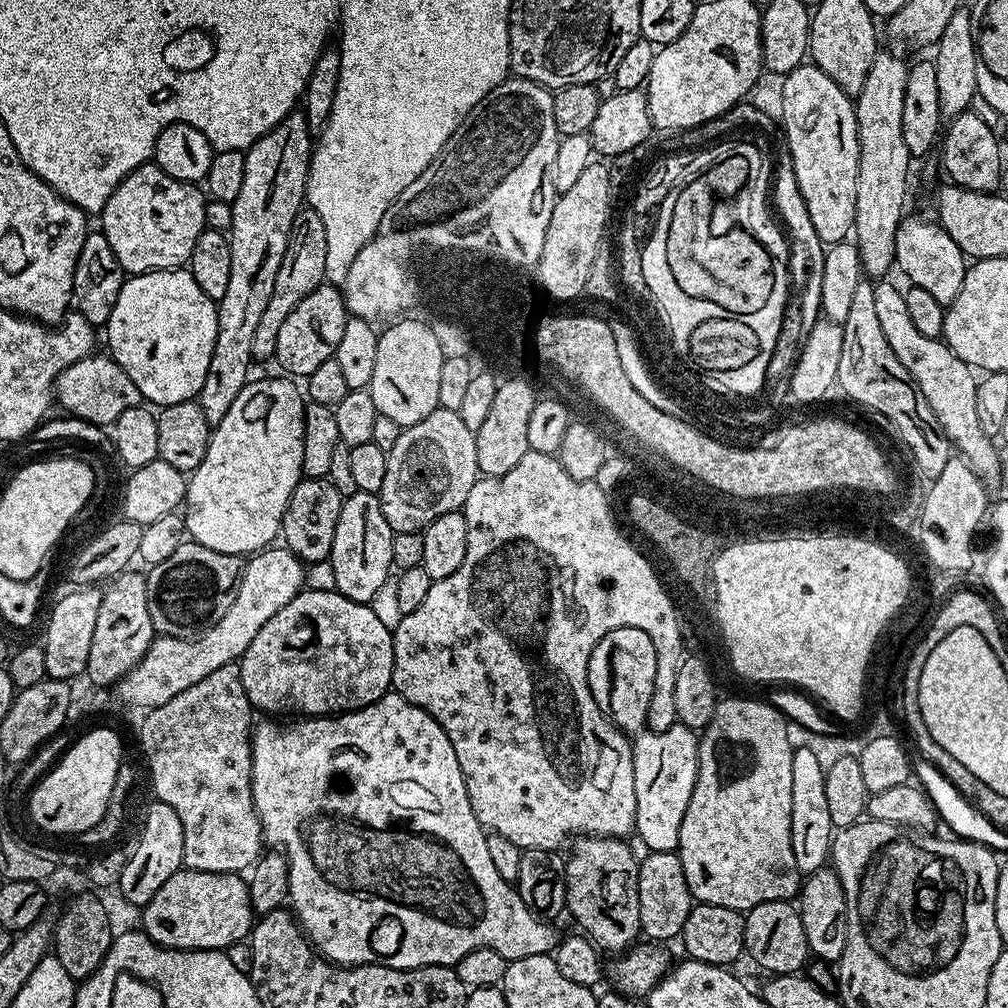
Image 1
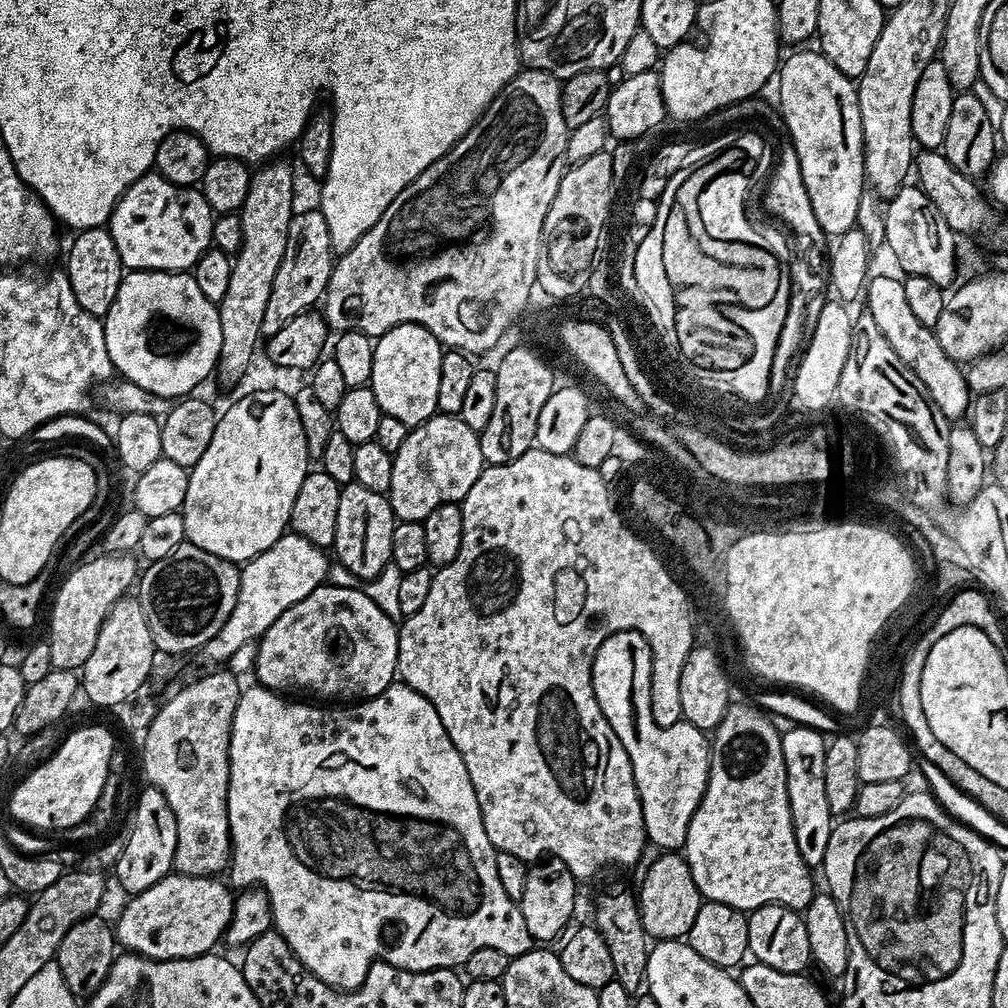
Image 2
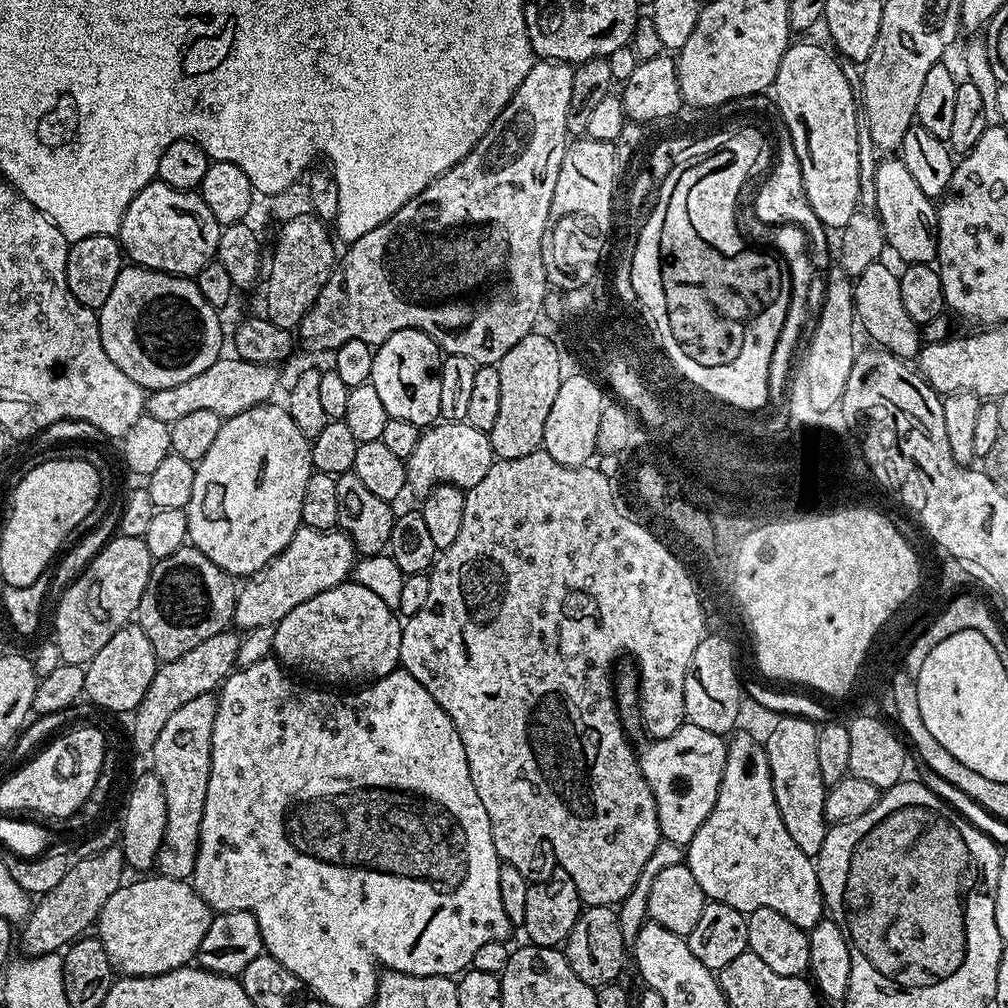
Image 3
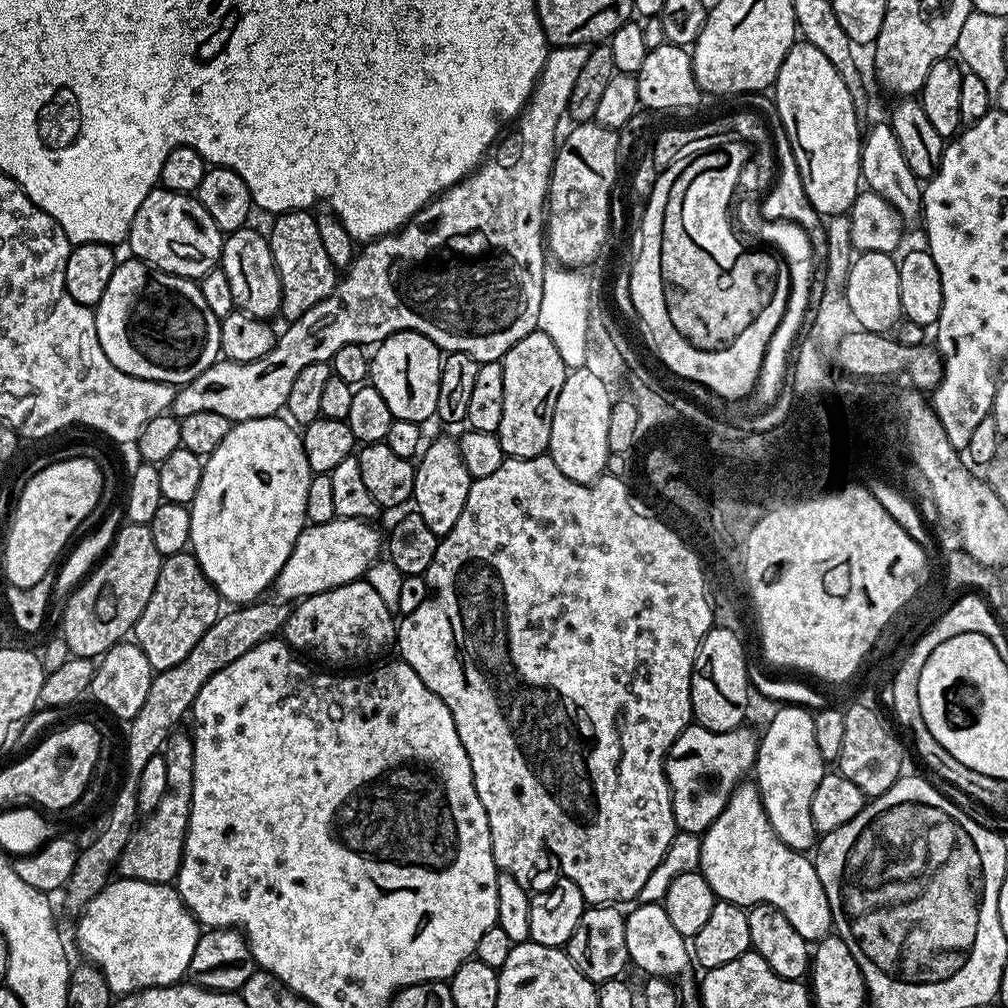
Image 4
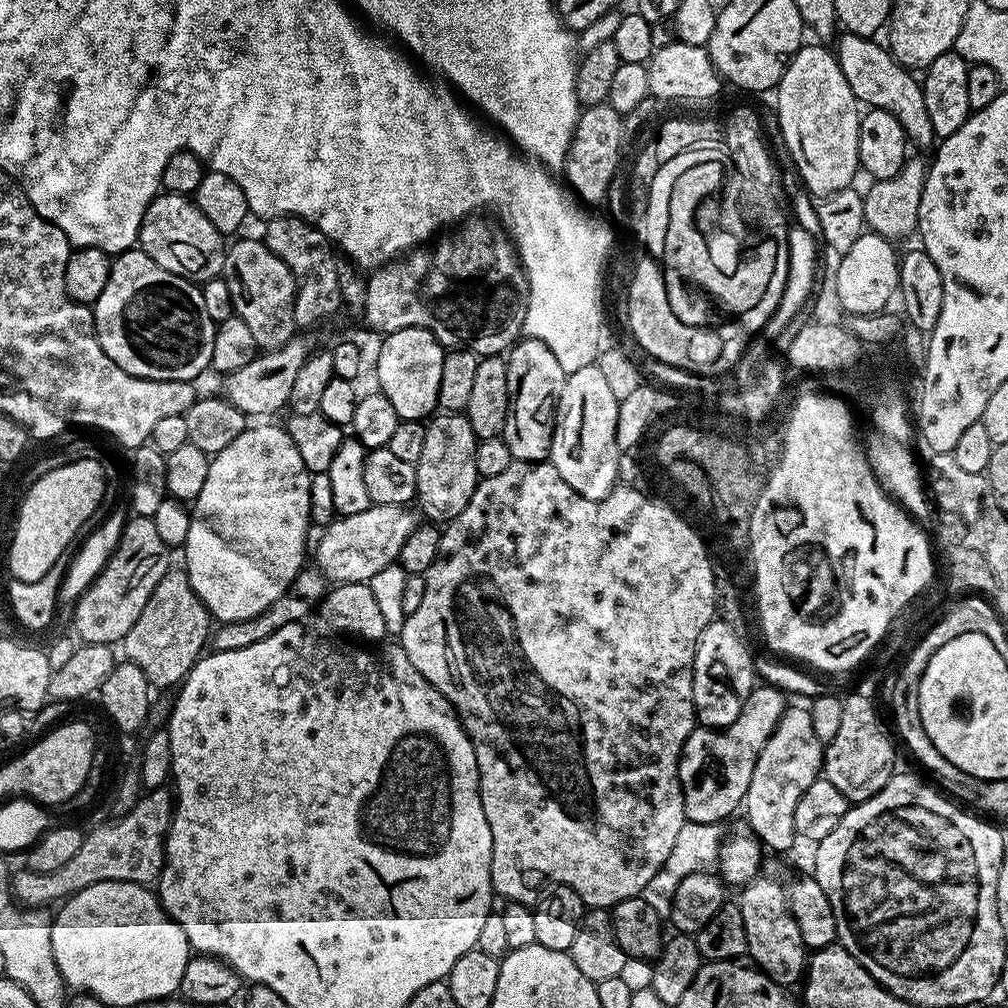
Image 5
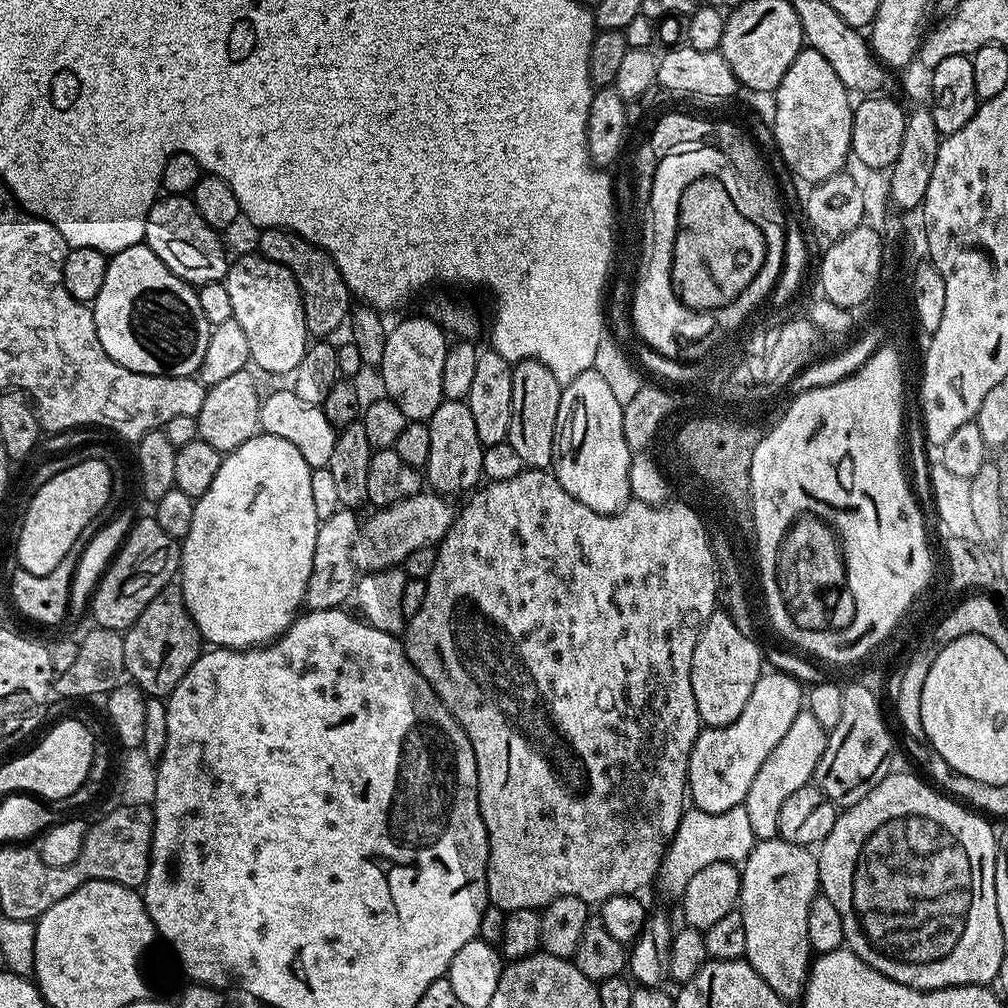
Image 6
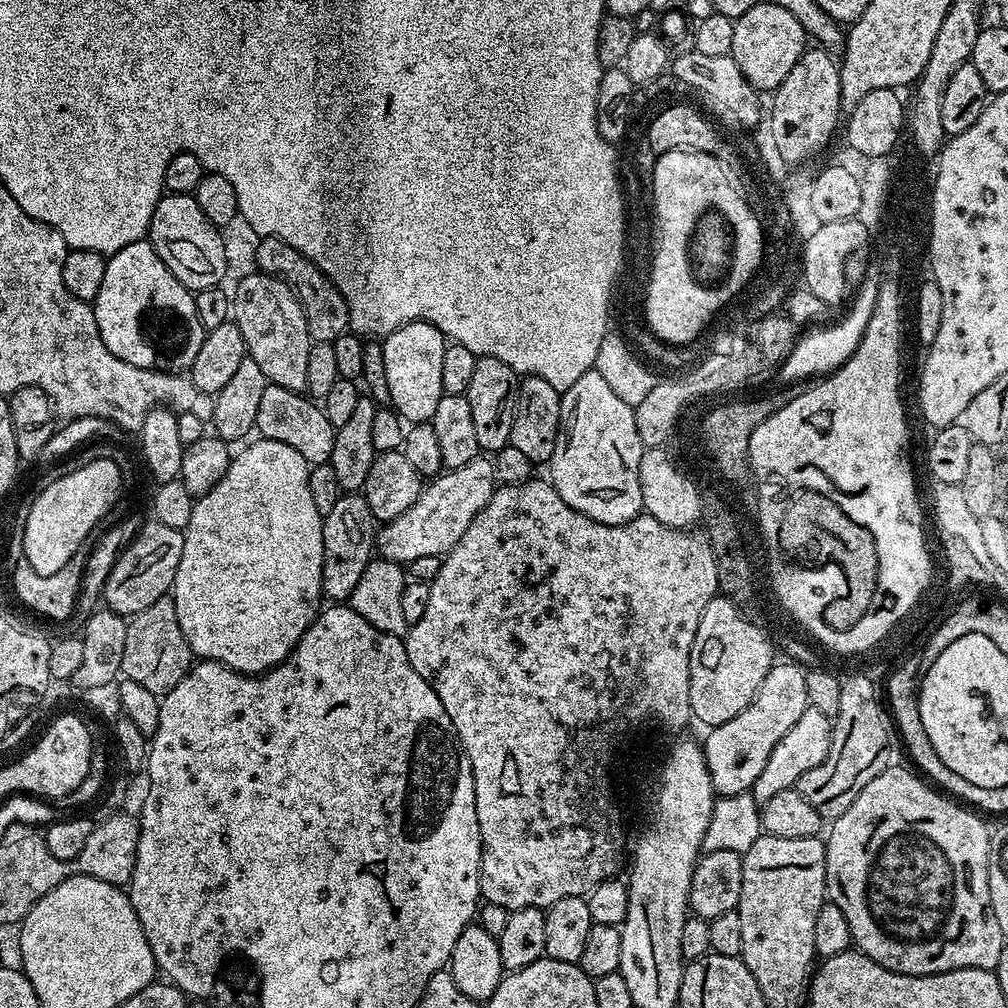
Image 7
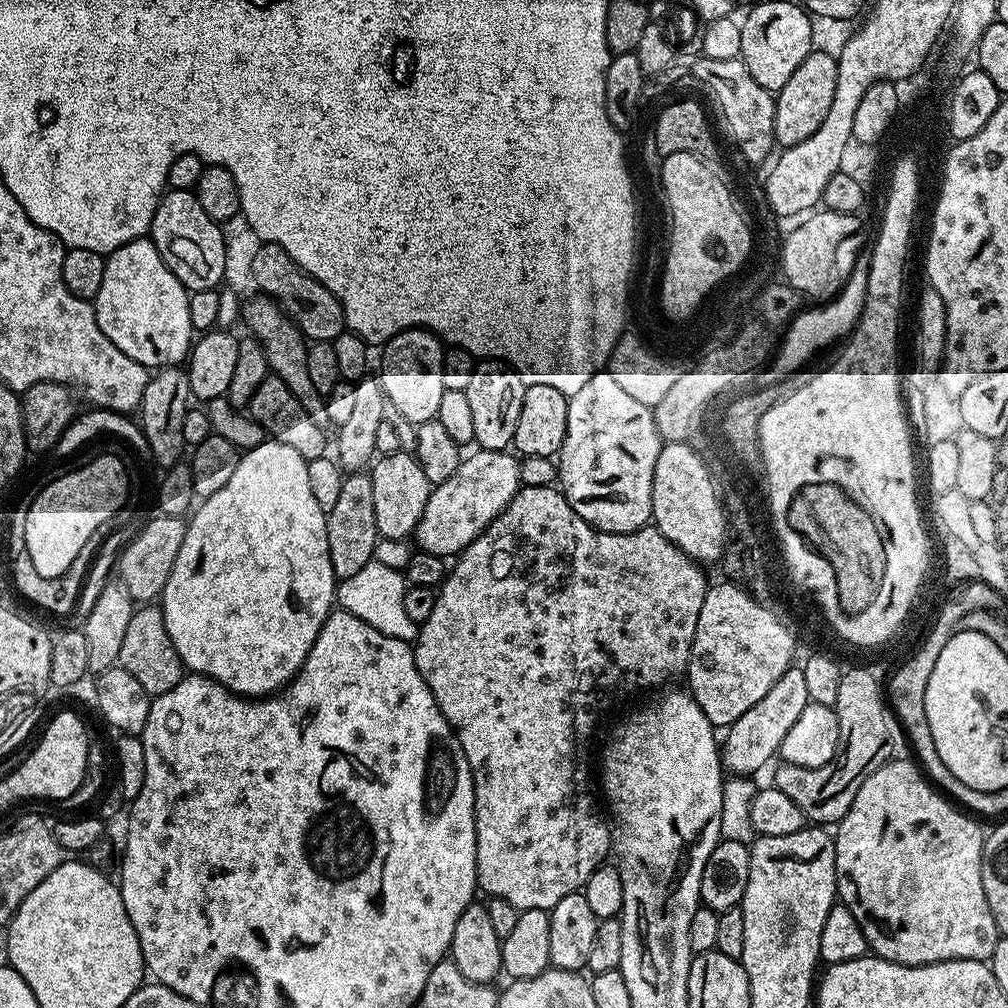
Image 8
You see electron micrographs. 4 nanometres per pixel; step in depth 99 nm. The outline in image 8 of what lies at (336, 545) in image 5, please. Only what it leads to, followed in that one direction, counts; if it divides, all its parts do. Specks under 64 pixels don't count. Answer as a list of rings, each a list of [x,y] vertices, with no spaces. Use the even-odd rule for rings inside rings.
[[[476,450],[473,456],[465,455],[458,470],[450,474],[446,482],[433,487],[414,533],[415,547],[435,556],[459,556],[466,546],[470,546],[470,542],[474,542],[474,538],[478,538],[478,534],[486,530],[486,526],[490,526],[490,522],[494,522],[494,518],[498,518],[498,514],[502,514],[504,507],[521,488],[520,463],[508,450]]]

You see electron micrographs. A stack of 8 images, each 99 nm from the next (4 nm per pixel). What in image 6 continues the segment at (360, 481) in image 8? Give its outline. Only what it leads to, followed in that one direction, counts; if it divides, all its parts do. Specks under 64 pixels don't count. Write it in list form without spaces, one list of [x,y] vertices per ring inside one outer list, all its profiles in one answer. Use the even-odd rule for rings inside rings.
[[[339,508],[330,518],[320,521],[318,539],[314,541],[314,566],[310,566],[310,582],[304,595],[303,607],[309,612],[344,608],[353,599],[358,569],[352,560],[352,544],[360,530],[361,521],[351,508]]]

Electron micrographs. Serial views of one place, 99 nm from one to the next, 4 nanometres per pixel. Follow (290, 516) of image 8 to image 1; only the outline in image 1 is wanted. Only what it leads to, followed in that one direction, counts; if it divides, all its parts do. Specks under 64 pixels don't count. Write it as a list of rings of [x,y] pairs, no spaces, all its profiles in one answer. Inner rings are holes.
[[[279,375],[269,380],[253,379],[244,385],[242,394],[226,410],[226,418],[211,429],[204,461],[187,477],[188,489],[182,505],[184,531],[195,543],[210,546],[210,550],[235,556],[255,554],[280,536],[280,523],[290,494],[294,494],[294,486],[302,479],[306,396],[301,389],[300,392],[296,389],[295,379]]]

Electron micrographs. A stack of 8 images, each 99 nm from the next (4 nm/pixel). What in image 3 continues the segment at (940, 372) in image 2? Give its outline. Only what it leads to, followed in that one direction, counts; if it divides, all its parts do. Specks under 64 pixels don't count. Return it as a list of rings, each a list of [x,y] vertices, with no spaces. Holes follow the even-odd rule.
[[[877,262],[866,266],[866,270],[855,277],[854,285],[855,319],[864,327],[867,339],[901,358],[915,357],[922,347],[922,328],[906,314],[906,306],[902,306],[899,275],[892,273],[884,262]]]

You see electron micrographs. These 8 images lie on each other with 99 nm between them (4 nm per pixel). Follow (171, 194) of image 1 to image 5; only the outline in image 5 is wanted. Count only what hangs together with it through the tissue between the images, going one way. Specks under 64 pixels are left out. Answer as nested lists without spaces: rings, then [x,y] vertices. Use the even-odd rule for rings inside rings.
[[[160,194],[153,198],[138,225],[138,244],[144,253],[158,262],[158,266],[162,266],[162,270],[170,270],[170,274],[178,274],[193,282],[215,280],[224,271],[225,237],[214,230],[214,225],[206,219],[206,214],[202,214],[196,203],[186,196]]]

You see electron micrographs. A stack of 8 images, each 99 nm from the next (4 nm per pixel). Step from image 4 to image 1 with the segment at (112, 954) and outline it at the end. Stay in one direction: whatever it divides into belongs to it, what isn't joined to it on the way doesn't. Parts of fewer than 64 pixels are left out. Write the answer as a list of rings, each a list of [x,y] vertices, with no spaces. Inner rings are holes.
[[[175,872],[142,908],[142,930],[164,948],[225,950],[251,933],[254,913],[248,882],[235,872]]]

